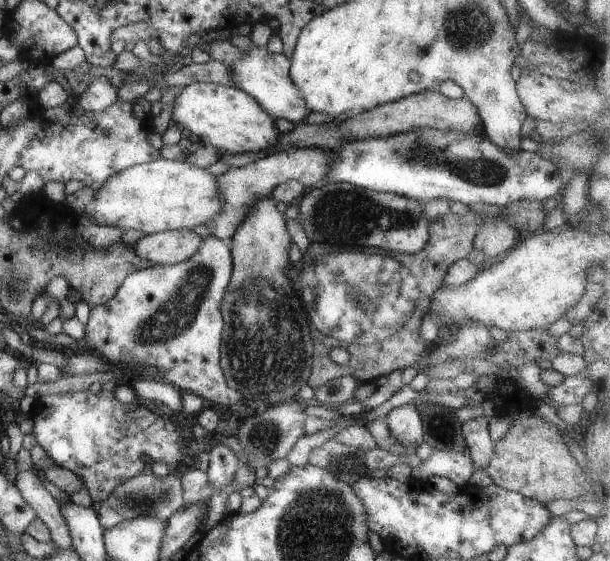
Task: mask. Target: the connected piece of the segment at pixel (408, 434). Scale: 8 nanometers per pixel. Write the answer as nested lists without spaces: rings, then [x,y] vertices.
[[[411,403],[392,409],[386,416],[386,424],[394,443],[410,449],[410,454],[416,454],[425,445],[422,419]]]

